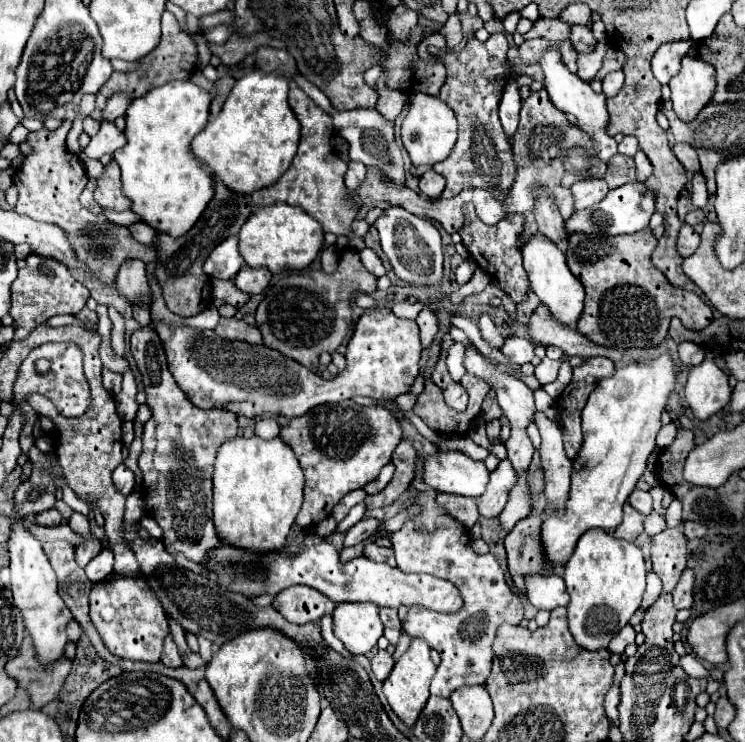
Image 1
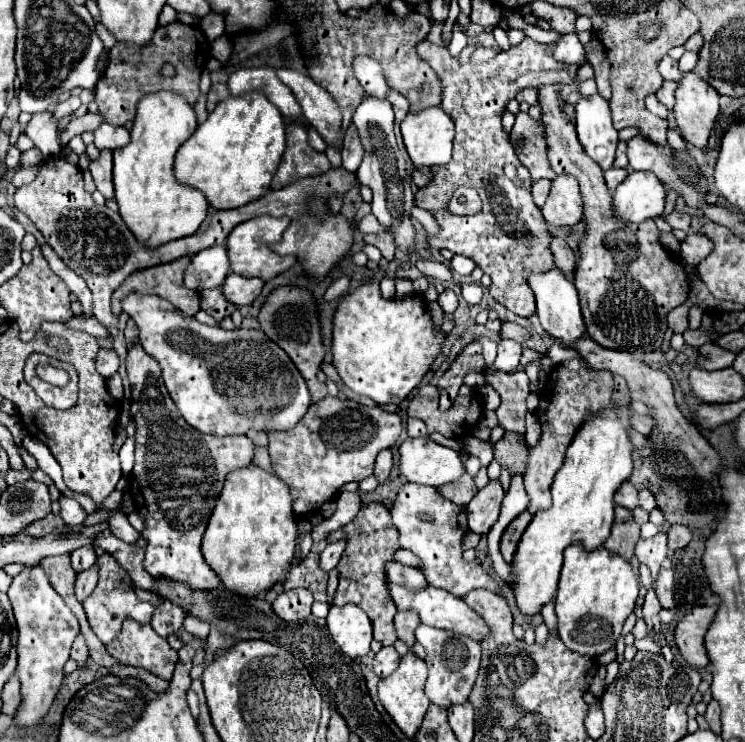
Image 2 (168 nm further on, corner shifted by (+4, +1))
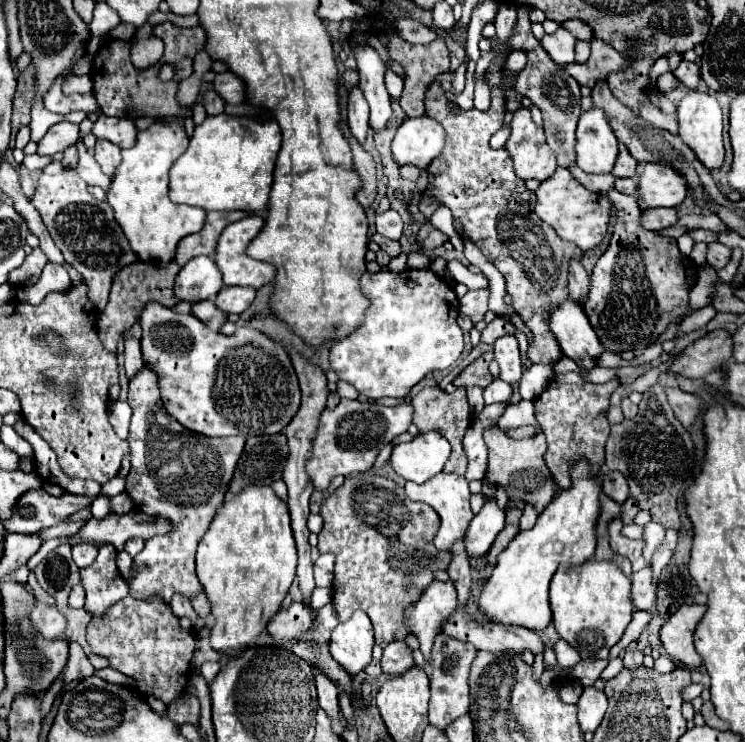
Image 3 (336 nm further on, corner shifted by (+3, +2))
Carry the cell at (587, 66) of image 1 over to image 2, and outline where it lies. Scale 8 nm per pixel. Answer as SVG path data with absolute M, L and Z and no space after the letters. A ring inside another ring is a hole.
M564 34L554 42L554 56L564 64L580 64L584 60L584 46L576 34Z

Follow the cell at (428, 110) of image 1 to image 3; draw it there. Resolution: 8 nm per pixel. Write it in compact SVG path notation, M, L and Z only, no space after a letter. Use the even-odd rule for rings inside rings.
M423 115L405 119L391 143L391 155L397 165L415 165L427 169L445 145L445 129L435 119Z

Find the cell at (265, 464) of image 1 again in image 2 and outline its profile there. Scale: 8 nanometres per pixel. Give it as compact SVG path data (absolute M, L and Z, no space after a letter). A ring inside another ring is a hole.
M246 466L226 476L202 540L202 552L224 586L242 596L258 596L284 580L294 556L296 536L292 488L276 472Z

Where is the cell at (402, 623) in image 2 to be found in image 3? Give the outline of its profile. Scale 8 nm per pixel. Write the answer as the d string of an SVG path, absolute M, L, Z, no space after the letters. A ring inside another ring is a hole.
M433 581L417 605L409 607L407 611L407 623L411 627L411 633L419 639L421 651L425 655L425 671L431 675L431 649L433 639L443 631L443 625L451 617L451 613L457 607L457 593L453 587L453 581L447 583Z

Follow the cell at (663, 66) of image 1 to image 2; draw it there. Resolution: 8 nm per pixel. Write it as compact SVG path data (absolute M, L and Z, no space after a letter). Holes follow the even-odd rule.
M668 54L662 56L658 62L656 62L656 68L658 72L662 74L664 80L680 80L682 74L678 72L678 62L674 58L670 58Z

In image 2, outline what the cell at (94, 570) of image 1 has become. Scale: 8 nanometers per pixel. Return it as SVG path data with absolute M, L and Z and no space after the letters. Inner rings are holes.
M94 564L92 568L78 574L78 578L76 578L76 598L80 602L84 602L88 598L88 594L92 594L96 582L98 582L98 564Z

